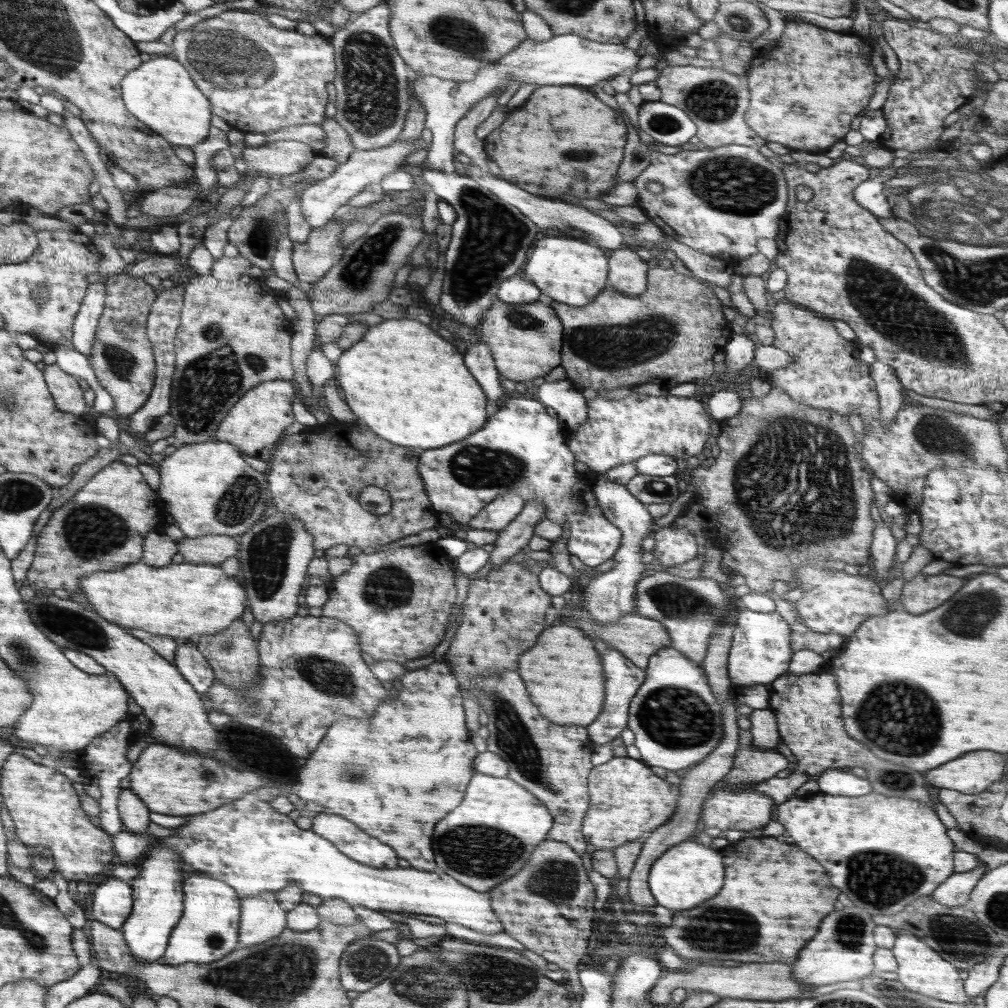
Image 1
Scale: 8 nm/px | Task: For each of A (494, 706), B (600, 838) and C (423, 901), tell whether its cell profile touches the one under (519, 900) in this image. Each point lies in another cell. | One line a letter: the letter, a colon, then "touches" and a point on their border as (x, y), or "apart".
A: touches (567, 845)
B: apart
C: touches (494, 912)

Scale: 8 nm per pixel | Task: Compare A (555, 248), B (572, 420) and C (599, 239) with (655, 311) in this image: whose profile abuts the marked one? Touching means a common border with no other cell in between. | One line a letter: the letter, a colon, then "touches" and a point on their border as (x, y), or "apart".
A: touches (582, 305)
B: touches (573, 383)
C: apart

